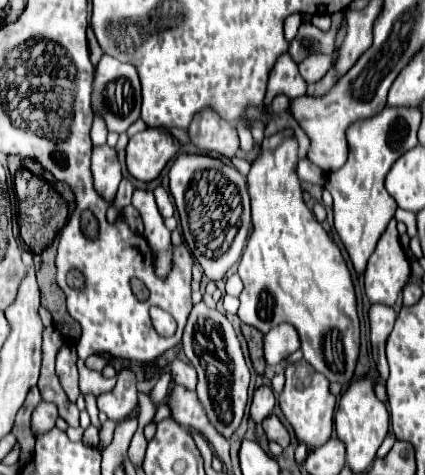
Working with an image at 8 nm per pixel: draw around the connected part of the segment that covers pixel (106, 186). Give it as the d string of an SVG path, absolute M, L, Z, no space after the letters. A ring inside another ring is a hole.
M108 145L92 147L92 175L94 175L96 191L110 201L116 195L118 183L122 179L120 161L114 147Z

